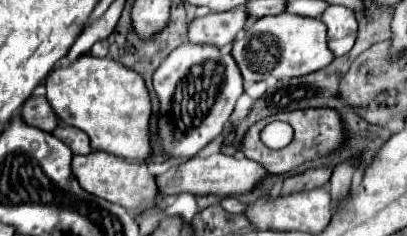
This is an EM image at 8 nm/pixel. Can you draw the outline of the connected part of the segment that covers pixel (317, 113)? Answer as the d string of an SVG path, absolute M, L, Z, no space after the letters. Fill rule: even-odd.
M308 108L308 110L294 110L294 112L280 112L280 114L274 114L274 116L268 116L260 122L256 122L254 126L250 126L250 130L244 134L244 138L240 140L242 144L242 154L248 158L248 160L254 160L258 164L264 166L264 170L272 172L272 174L282 174L282 172L290 172L294 168L298 168L300 164L304 164L306 160L312 160L312 158L318 158L318 156L324 156L324 154L330 154L332 150L336 150L342 140L344 140L344 130L342 130L342 122L340 122L340 116L338 112L334 110L328 110L328 108ZM274 120L286 120L292 128L294 128L294 138L292 142L282 148L282 150L270 150L264 146L264 142L260 140L260 132L266 124L274 122Z

